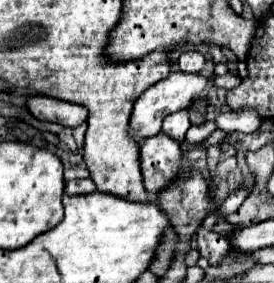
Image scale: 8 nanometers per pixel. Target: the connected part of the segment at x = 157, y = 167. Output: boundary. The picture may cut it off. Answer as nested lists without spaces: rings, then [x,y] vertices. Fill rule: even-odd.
[[[158,133],[156,137],[140,141],[140,169],[146,191],[156,195],[174,181],[180,171],[190,171],[192,167],[184,167],[178,141]]]

